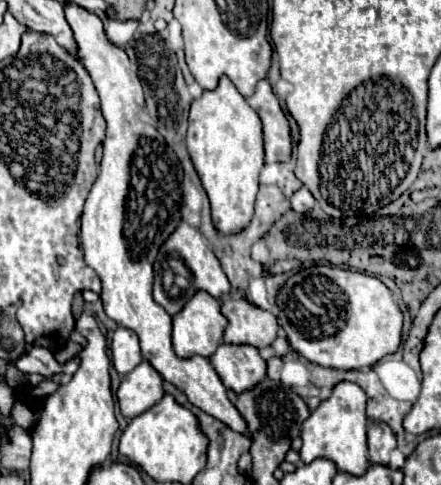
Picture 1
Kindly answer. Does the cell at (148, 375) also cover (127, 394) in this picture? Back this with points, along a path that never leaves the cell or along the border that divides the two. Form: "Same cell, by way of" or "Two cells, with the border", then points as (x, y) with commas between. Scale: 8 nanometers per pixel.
Same cell, by way of (131, 386)

